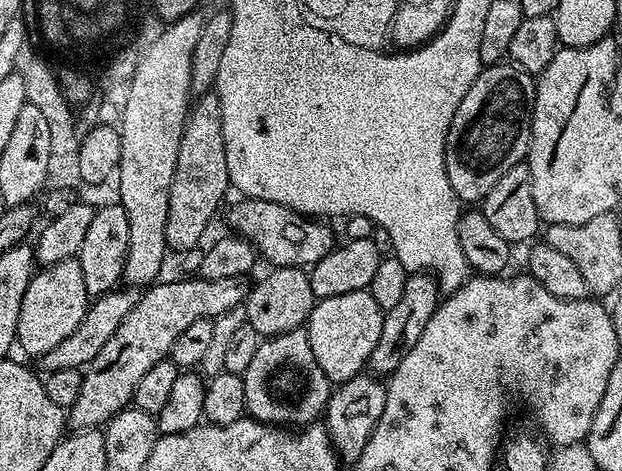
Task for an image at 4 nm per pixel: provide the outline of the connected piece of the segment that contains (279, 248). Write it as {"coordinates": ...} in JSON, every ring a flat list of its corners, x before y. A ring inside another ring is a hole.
{"coordinates":[[261,199,239,200,232,207,228,219,237,236,243,237,256,248,261,256,264,255,272,262,273,268,277,267,303,267,311,269,326,253,337,246,338,239,332,236,332,231,327,227,327,222,317,221,312,217,305,217,299,211,290,209,286,205,278,205,274,201]]}

